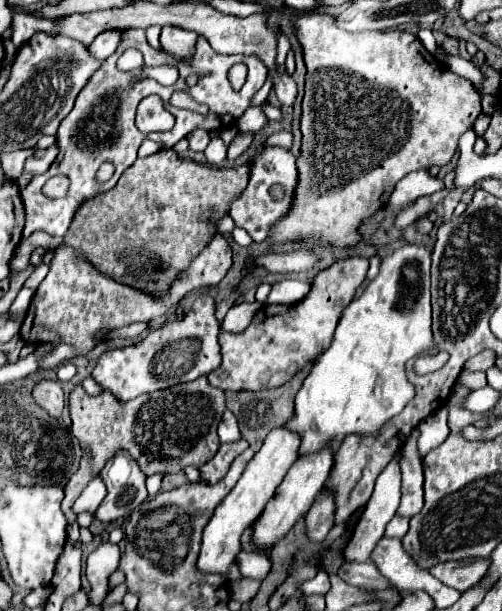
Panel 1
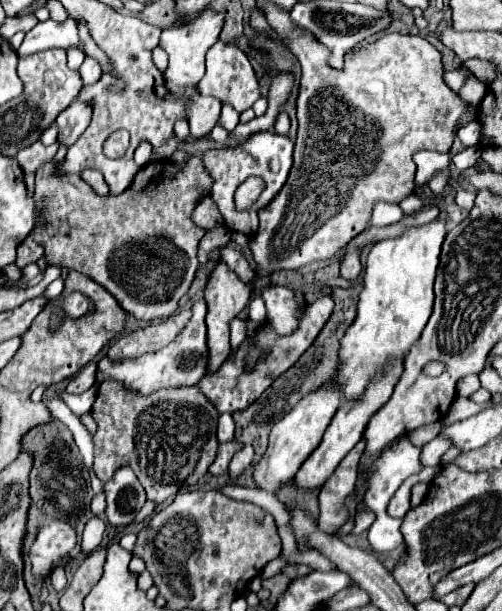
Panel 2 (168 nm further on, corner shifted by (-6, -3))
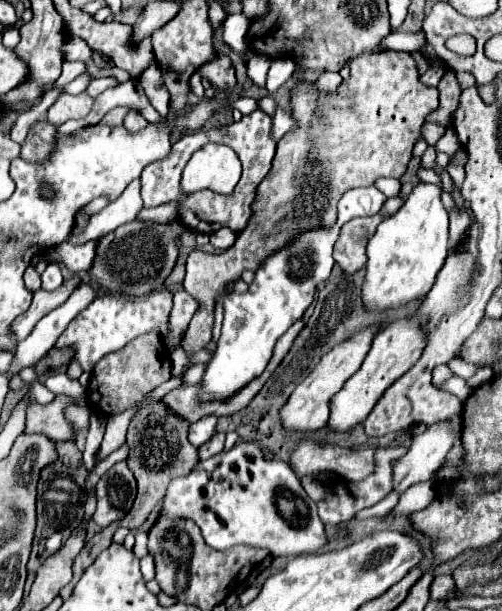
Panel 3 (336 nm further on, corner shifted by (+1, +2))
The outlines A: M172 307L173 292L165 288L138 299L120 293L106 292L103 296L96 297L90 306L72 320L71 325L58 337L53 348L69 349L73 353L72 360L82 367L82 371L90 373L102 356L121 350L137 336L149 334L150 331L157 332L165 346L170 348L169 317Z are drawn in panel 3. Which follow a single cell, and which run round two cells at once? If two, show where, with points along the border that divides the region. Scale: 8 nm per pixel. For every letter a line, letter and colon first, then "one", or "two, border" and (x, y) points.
A: one

